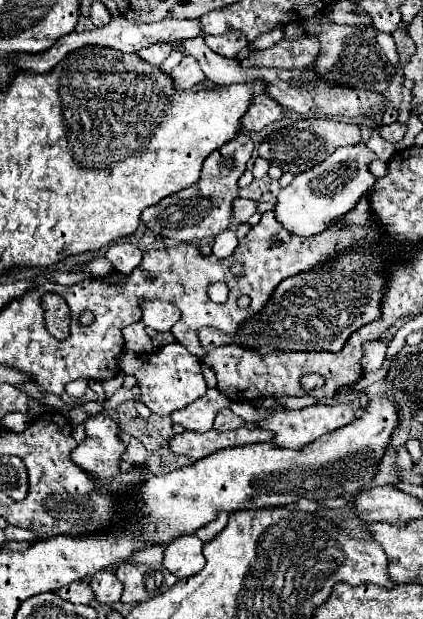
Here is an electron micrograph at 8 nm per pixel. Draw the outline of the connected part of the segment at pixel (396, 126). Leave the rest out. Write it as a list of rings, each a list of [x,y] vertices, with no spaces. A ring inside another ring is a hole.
[[[392,123],[392,125],[380,125],[378,127],[378,133],[382,139],[386,139],[388,143],[398,143],[402,141],[404,133],[406,133],[406,125],[400,125],[400,123]]]

